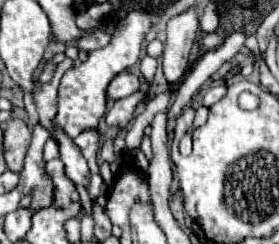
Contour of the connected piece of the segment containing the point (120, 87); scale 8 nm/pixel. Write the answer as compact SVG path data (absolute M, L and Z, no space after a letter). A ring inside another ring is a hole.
M122 71L106 87L106 97L112 101L118 101L118 99L124 99L136 91L138 91L138 77L128 71Z

